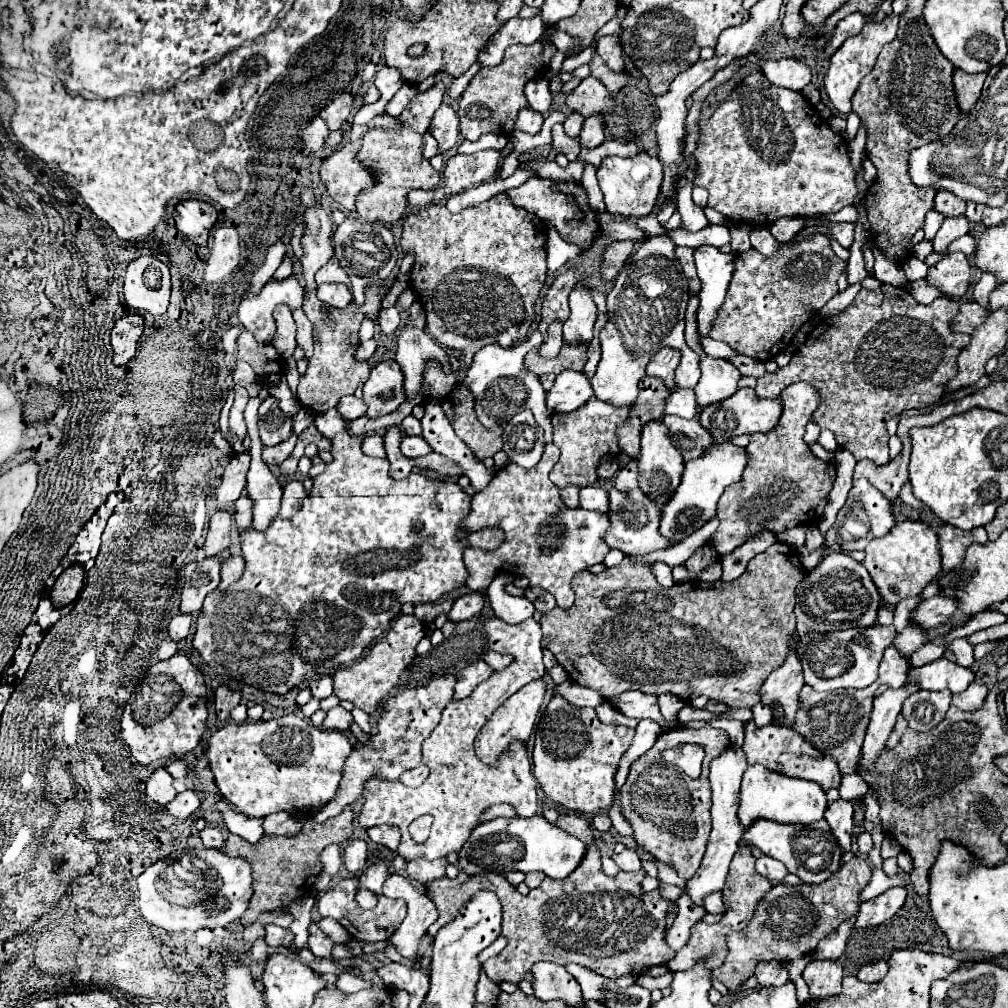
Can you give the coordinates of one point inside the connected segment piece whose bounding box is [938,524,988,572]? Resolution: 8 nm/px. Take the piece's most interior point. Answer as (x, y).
(953, 541)

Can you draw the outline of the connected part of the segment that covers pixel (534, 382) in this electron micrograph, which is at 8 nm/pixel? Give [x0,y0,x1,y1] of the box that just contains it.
[464,330,553,443]

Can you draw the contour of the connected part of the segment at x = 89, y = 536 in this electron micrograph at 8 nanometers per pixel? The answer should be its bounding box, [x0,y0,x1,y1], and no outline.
[72,492,124,570]

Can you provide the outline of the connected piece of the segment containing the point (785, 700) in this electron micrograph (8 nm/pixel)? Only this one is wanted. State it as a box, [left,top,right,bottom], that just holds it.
[762,632,804,726]

